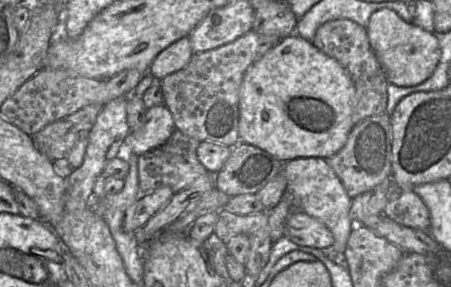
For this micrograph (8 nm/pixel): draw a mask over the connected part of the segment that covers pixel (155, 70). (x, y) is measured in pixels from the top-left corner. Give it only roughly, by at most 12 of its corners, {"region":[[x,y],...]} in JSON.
{"region":[[188,37],[176,40],[152,61],[156,81],[183,69],[193,56]]}

